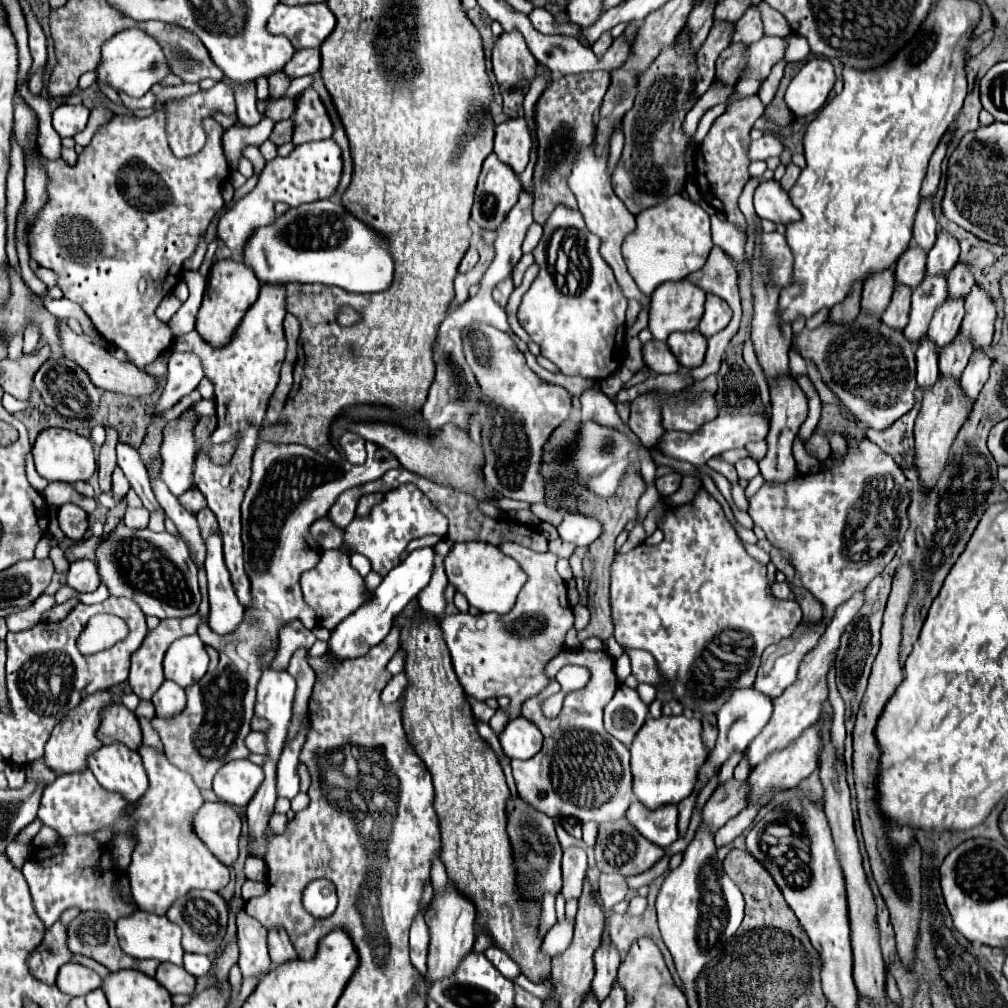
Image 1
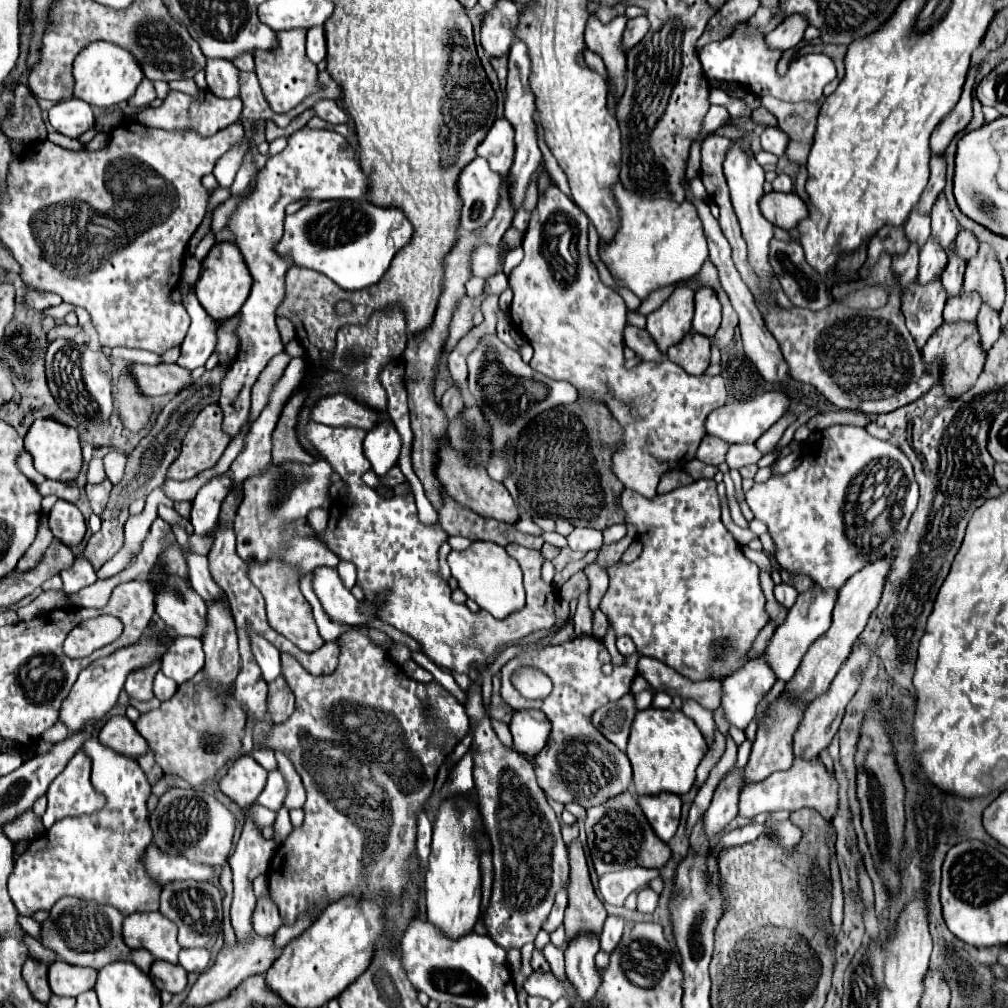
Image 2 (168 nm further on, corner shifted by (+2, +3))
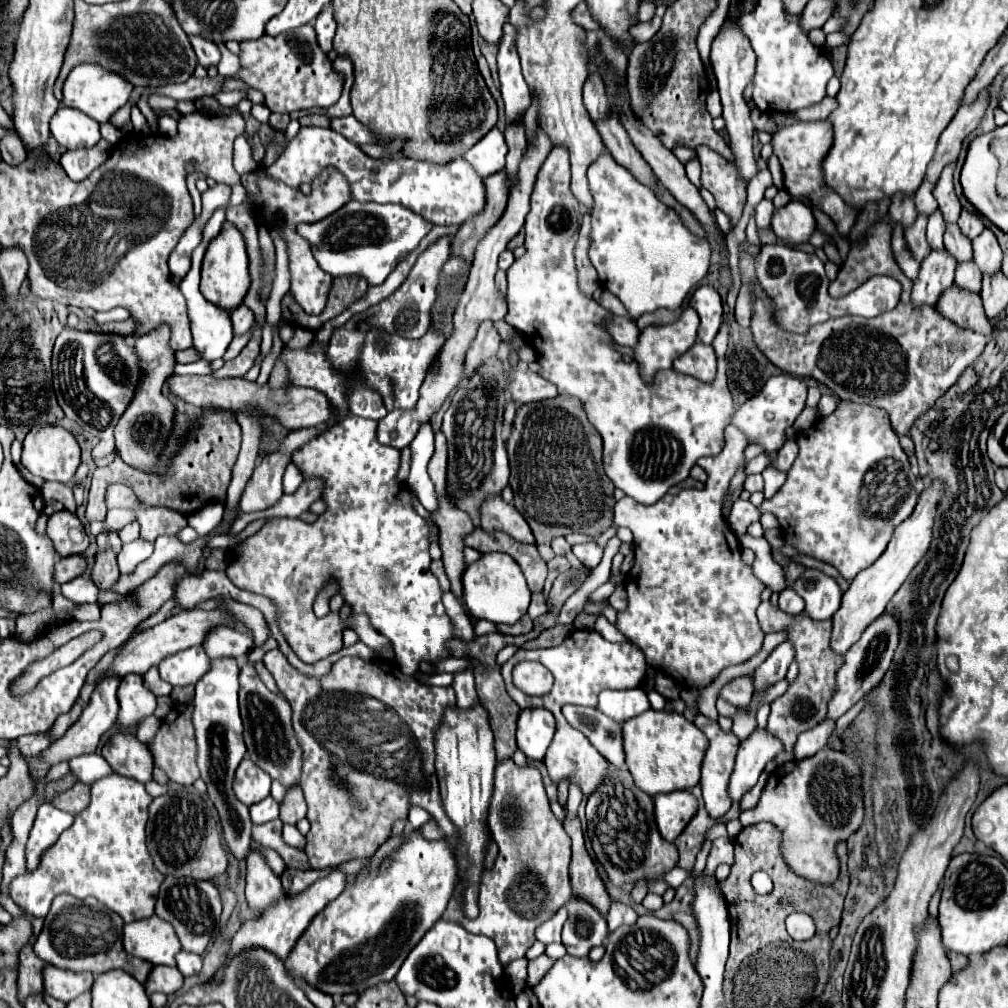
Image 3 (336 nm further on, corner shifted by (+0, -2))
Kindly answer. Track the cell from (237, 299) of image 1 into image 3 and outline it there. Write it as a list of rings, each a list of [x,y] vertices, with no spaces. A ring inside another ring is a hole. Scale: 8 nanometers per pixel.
[[[225,222],[225,228],[221,228],[219,236],[211,240],[211,244],[205,252],[205,258],[201,264],[201,294],[209,302],[231,312],[233,308],[237,308],[243,302],[249,286],[251,286],[251,276],[249,276],[249,260],[247,260],[245,240],[243,240],[241,232],[231,222]]]

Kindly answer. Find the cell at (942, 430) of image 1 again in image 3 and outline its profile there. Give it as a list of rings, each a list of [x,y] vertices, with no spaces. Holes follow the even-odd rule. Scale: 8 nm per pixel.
[[[955,284],[941,294],[937,310],[961,328],[971,328],[981,334],[989,334],[993,330],[989,318],[983,312],[981,296],[975,292],[961,292],[961,288]]]

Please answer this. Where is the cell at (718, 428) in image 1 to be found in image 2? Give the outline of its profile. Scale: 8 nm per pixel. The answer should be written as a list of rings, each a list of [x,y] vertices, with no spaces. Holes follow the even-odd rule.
[[[769,391],[763,393],[751,401],[743,401],[743,403],[727,403],[719,409],[715,409],[705,423],[705,431],[711,437],[719,437],[727,443],[755,443],[775,421],[779,421],[785,411],[787,411],[787,403],[789,397],[785,393],[779,391]]]

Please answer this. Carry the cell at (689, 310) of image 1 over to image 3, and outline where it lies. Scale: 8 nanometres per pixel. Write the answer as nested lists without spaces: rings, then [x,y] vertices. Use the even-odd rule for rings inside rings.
[[[685,308],[681,318],[673,324],[667,324],[667,326],[661,326],[661,328],[655,328],[655,326],[649,326],[645,328],[641,334],[639,334],[639,342],[637,346],[633,348],[635,352],[635,362],[639,364],[639,372],[641,372],[641,378],[647,382],[647,384],[653,384],[655,380],[655,374],[659,370],[669,370],[673,360],[681,354],[685,354],[697,340],[697,328],[699,328],[699,316],[697,312],[693,312],[693,308]]]

